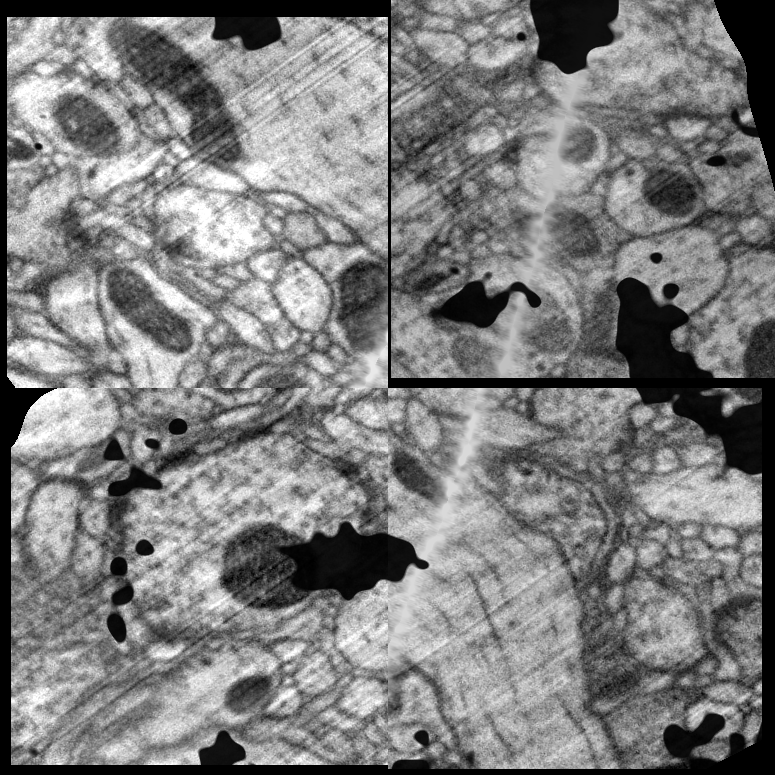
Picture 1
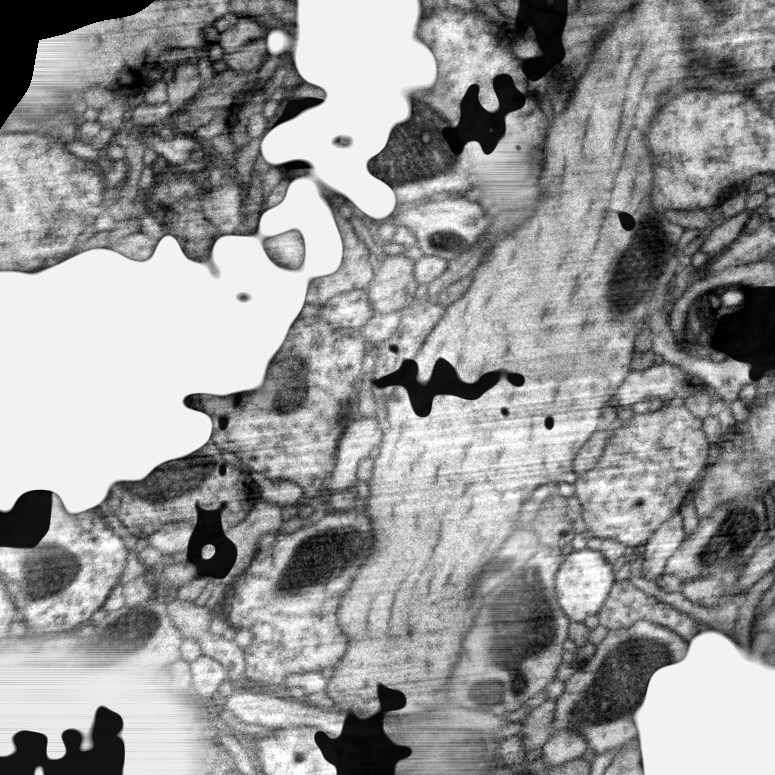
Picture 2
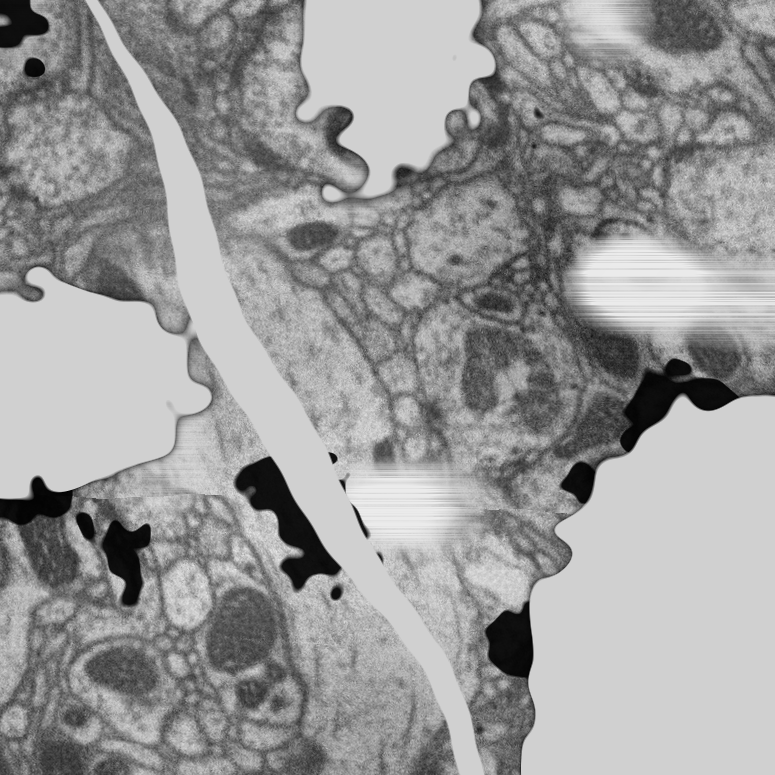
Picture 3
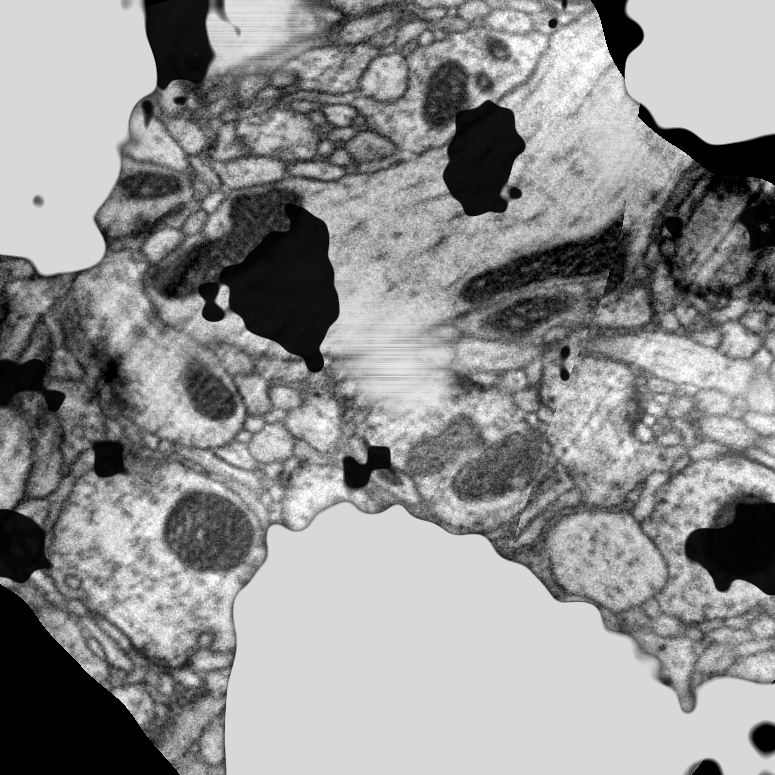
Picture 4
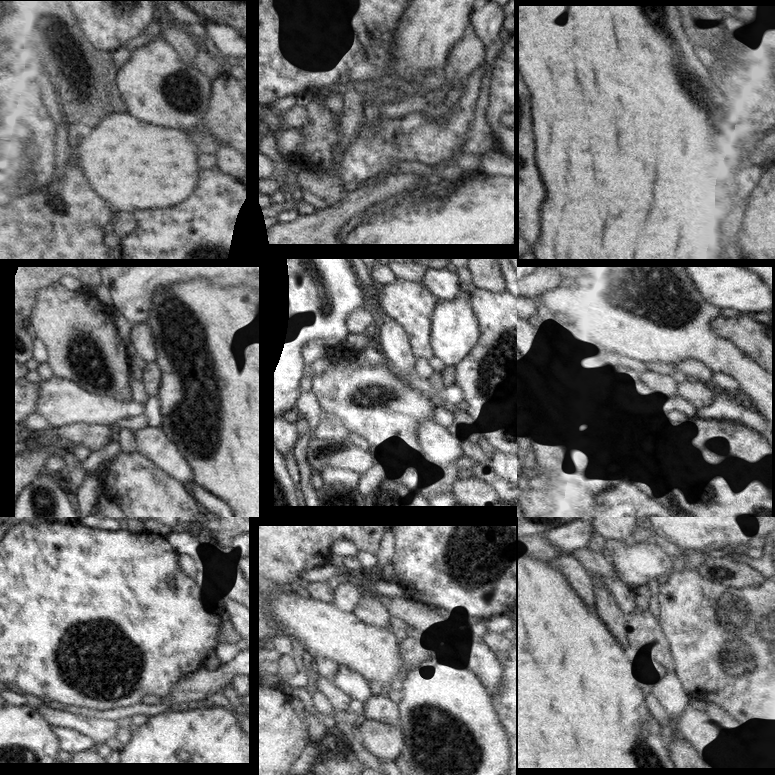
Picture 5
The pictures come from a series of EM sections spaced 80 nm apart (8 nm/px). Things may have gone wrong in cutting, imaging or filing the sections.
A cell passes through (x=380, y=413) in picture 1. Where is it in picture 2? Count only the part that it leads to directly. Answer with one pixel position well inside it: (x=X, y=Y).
(x=244, y=31)

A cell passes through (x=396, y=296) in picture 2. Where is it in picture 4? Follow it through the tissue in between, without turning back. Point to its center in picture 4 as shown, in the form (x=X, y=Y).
(x=274, y=443)

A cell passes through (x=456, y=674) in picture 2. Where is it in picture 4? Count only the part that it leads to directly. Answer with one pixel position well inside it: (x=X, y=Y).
(x=453, y=82)

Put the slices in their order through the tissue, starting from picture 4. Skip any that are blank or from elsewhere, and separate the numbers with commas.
4, 5, 1, 3, 2

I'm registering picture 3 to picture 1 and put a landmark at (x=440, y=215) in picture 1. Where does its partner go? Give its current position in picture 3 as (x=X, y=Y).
(x=518, y=248)

